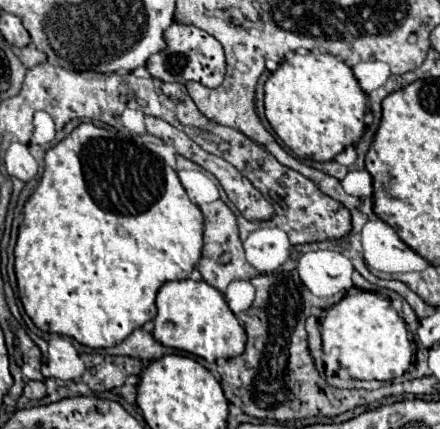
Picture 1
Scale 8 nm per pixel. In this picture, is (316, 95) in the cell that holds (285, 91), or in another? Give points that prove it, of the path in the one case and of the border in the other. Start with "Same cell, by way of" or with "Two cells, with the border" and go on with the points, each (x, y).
Same cell, by way of (309, 88)

